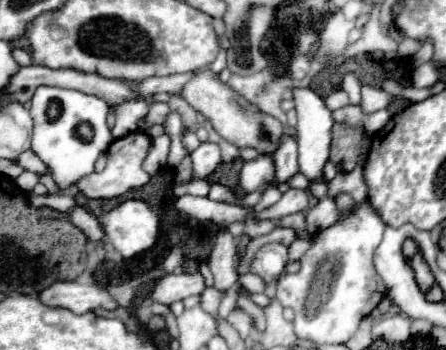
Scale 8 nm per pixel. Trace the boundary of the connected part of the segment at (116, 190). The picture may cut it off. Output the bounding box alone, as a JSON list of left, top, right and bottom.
[77,130,151,198]

